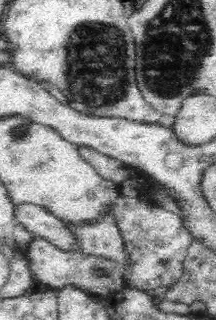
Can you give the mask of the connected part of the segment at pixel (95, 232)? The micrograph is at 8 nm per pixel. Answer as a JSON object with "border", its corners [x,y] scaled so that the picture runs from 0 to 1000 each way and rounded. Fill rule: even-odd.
{"border":[[[491,675],[417,703],[343,709],[343,703],[301,697],[301,706],[380,756],[370,788],[523,816],[579,819],[593,809],[574,747],[528,675]]]}

